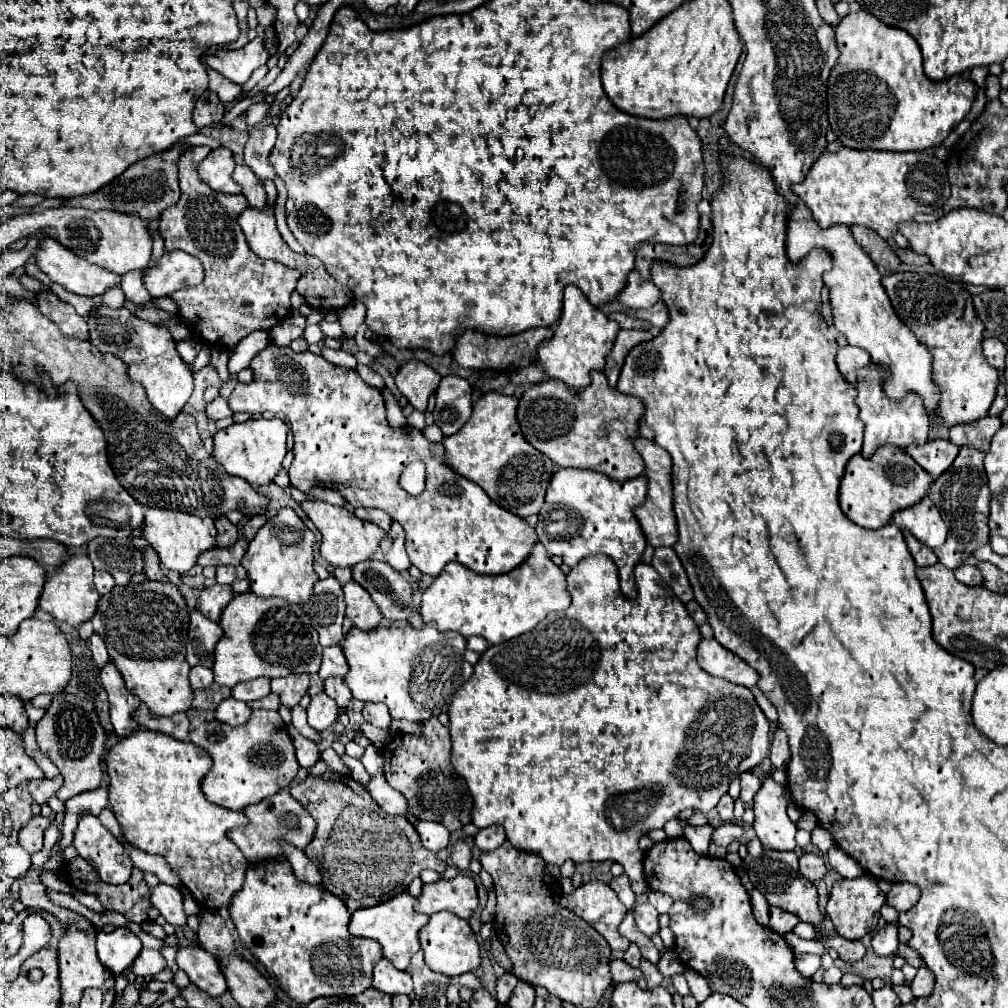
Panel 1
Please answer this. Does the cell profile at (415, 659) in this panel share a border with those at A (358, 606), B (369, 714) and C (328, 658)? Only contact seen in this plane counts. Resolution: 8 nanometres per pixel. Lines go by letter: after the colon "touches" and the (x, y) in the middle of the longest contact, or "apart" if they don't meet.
A: touches (366, 630)
B: touches (382, 705)
C: touches (345, 659)

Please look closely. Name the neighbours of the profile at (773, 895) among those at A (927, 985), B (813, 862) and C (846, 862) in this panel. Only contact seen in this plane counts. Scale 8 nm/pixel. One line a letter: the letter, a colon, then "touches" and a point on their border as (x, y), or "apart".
A: apart
B: touches (802, 874)
C: apart

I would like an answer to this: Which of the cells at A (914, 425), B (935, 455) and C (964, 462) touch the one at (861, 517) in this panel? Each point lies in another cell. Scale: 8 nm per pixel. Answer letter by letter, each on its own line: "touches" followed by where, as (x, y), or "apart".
A: touches (879, 447)
B: touches (919, 464)
C: touches (929, 487)

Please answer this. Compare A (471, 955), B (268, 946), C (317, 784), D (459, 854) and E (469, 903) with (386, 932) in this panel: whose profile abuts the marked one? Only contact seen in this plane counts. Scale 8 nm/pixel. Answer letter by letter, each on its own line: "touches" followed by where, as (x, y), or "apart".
A: touches (419, 931)
B: touches (363, 937)
C: touches (379, 903)
D: apart
E: touches (417, 911)

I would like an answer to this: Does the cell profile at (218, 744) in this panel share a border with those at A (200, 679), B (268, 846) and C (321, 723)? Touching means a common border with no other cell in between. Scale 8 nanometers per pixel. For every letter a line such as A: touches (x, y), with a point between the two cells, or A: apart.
A: apart
B: touches (264, 798)
C: apart

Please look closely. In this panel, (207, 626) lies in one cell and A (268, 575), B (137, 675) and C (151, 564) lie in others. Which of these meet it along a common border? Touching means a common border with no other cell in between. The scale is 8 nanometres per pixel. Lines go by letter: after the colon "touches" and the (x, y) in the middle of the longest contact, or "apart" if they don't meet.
A: apart
B: touches (186, 640)
C: apart

